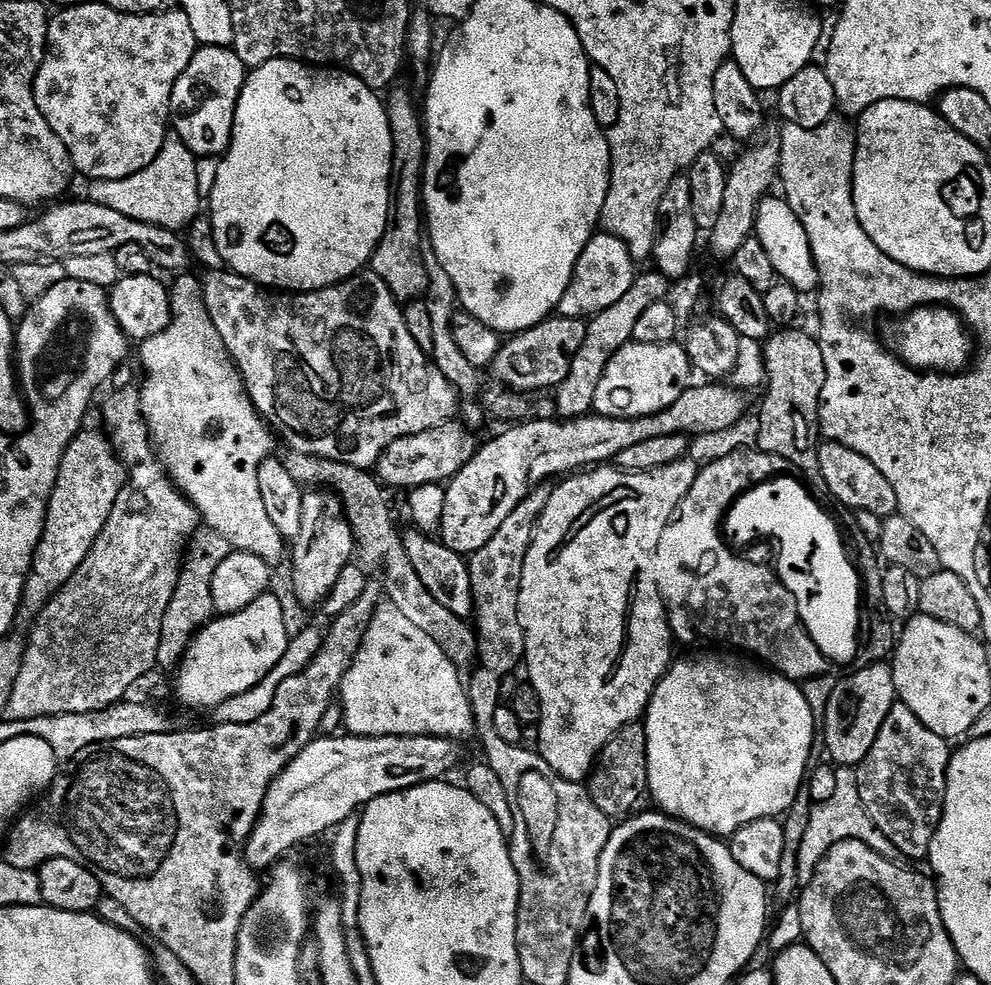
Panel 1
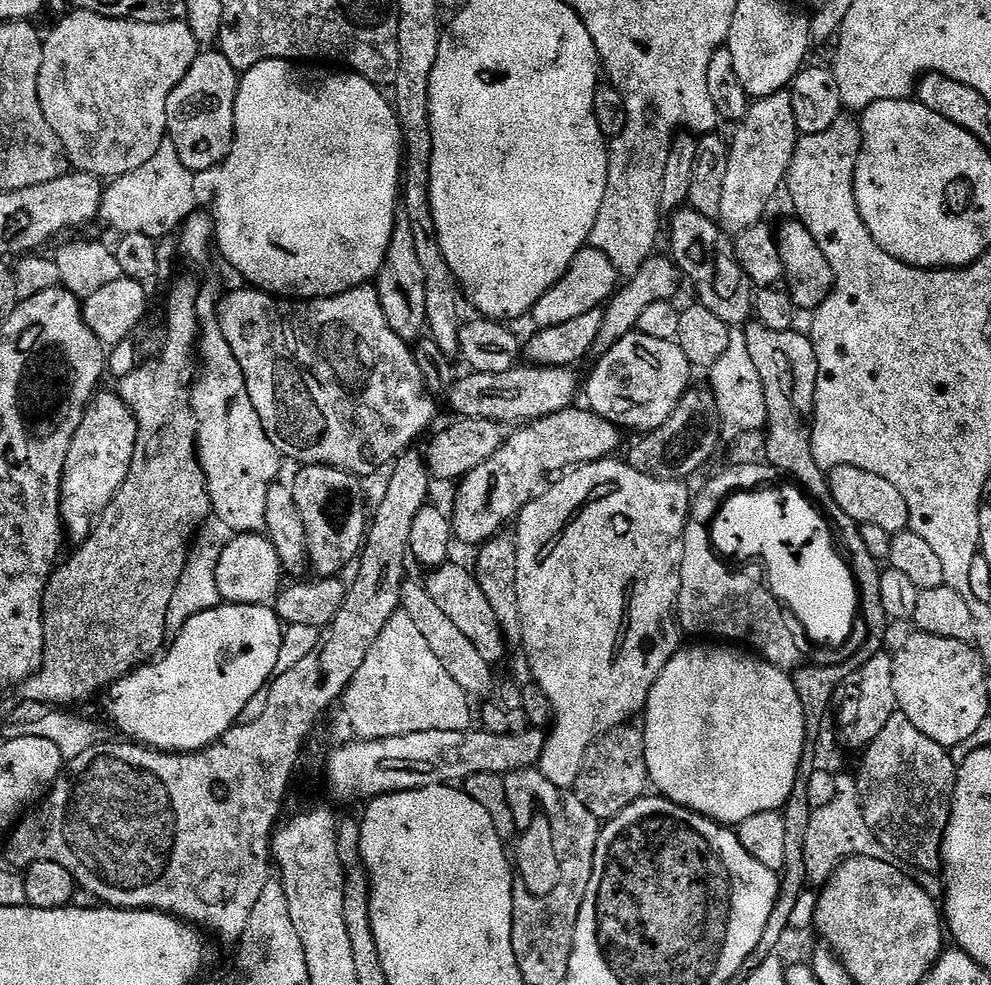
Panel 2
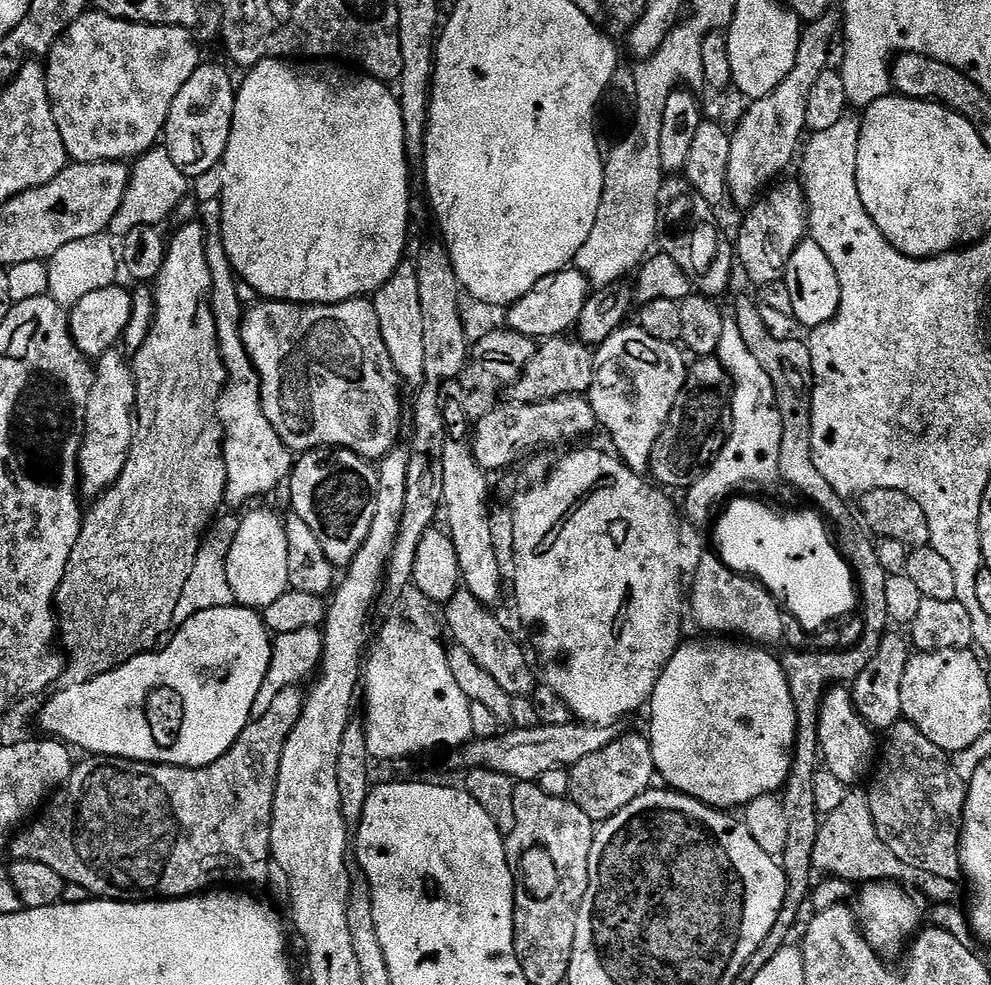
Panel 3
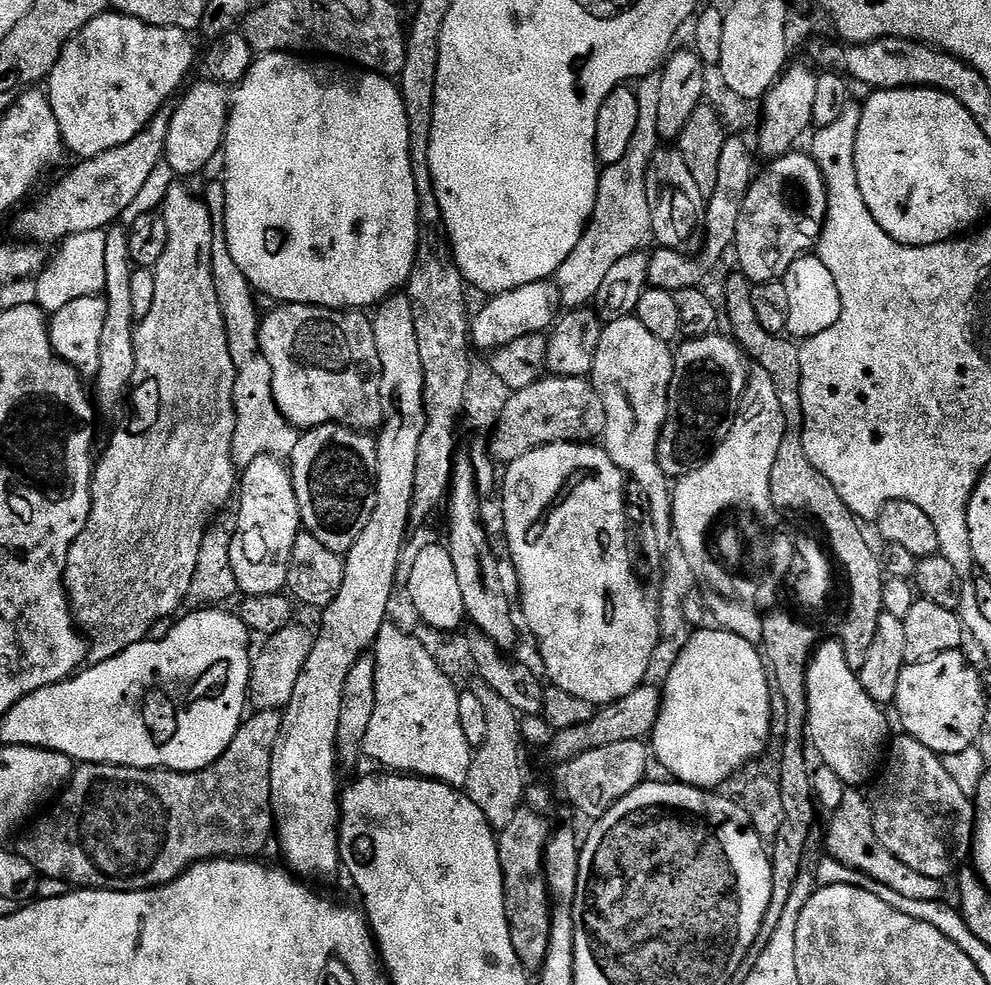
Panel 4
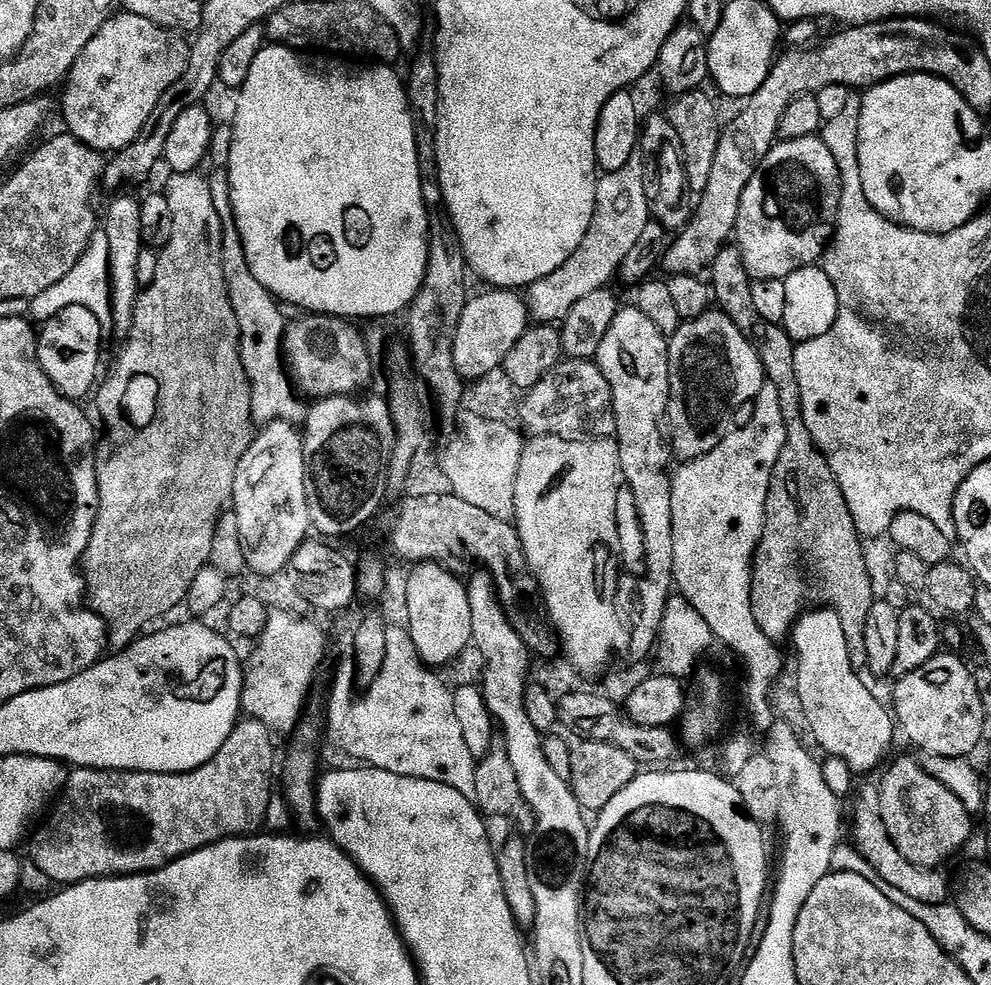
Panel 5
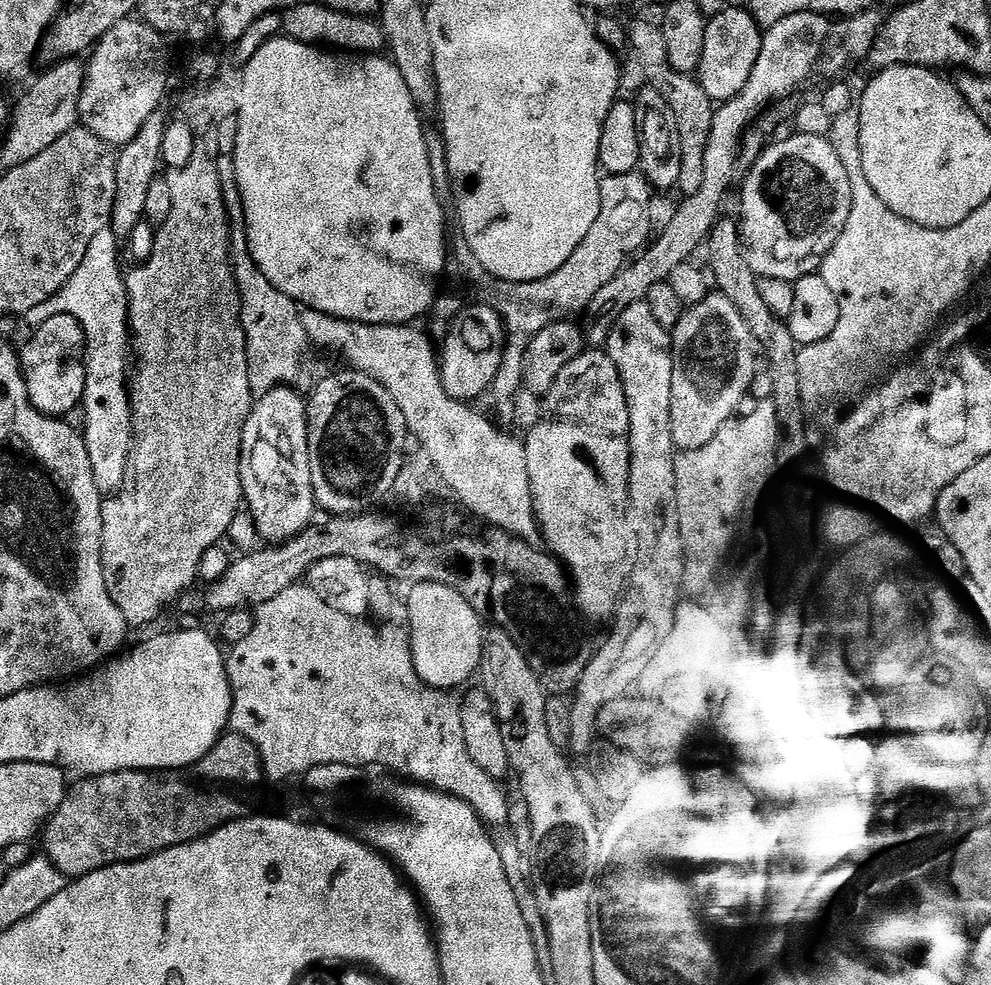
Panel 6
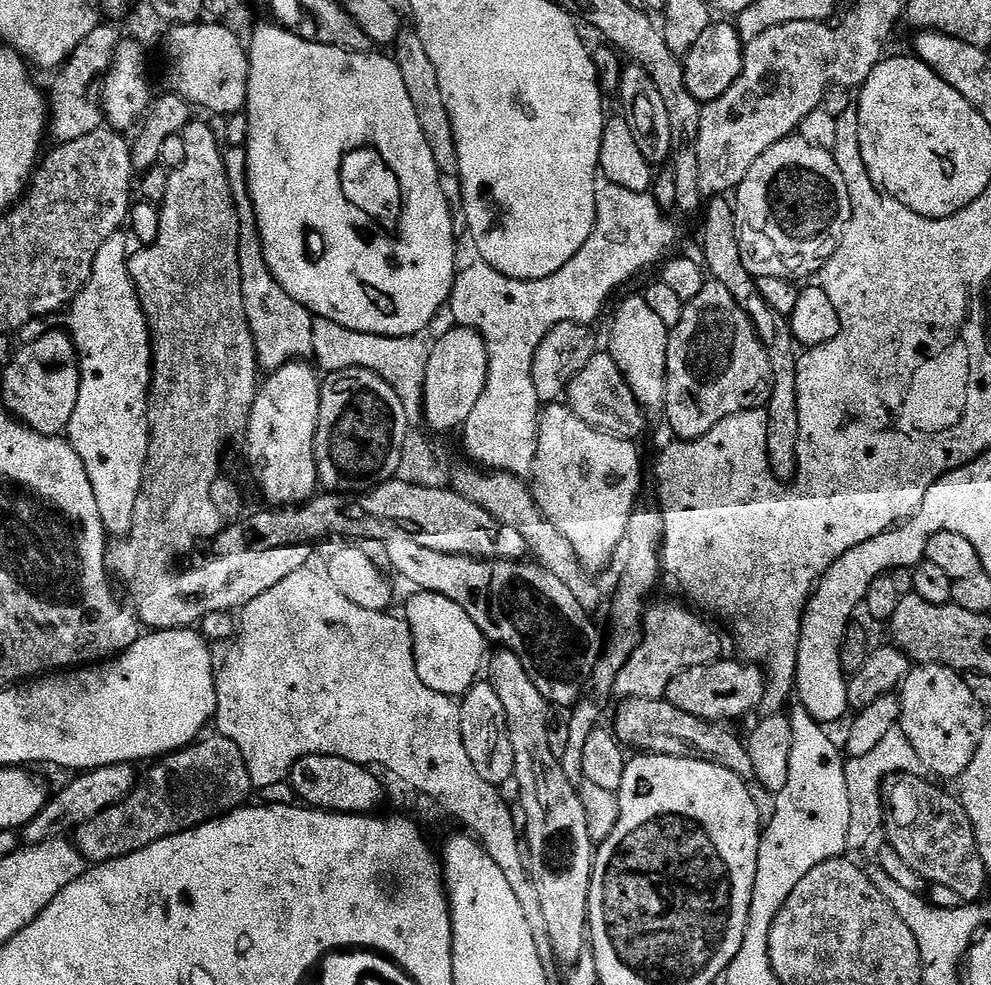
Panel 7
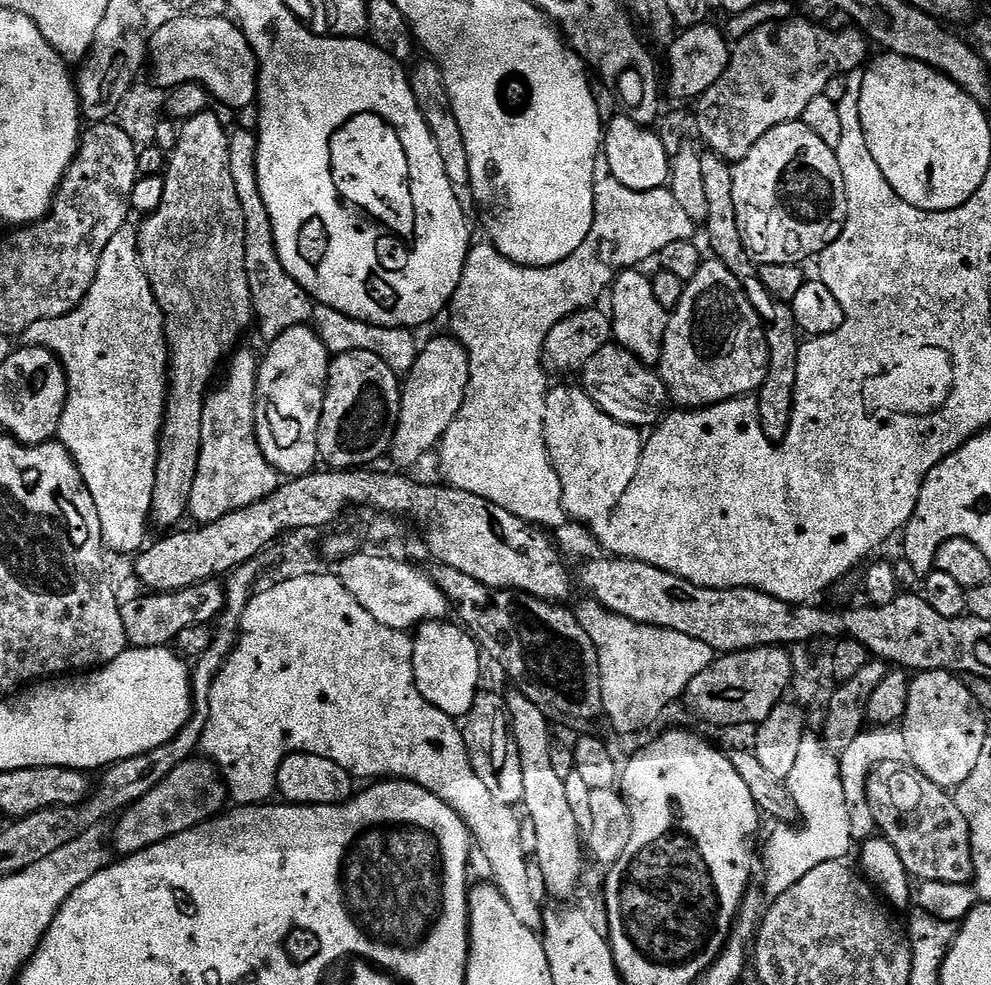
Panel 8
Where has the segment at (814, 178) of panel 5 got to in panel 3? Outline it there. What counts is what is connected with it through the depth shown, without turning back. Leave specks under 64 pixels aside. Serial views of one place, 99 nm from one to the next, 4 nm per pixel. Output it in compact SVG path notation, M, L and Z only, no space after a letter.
M795 179L785 184L776 182L757 199L751 208L743 213L740 233L736 236L735 255L744 272L756 286L779 281L790 262L790 254L806 236L806 205L804 189Z

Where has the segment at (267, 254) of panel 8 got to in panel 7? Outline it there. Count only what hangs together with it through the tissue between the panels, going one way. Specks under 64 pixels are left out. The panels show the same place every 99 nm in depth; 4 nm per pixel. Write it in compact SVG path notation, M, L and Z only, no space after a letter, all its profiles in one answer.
M224 148L226 174L230 178L230 190L234 194L234 206L238 210L240 237L238 238L238 262L242 270L242 294L246 302L246 318L254 334L256 362L265 373L278 371L284 364L304 358L312 350L313 313L304 304L299 304L278 281L266 260L264 246L260 241L260 230L256 221L254 202L250 198L248 185L248 149Z

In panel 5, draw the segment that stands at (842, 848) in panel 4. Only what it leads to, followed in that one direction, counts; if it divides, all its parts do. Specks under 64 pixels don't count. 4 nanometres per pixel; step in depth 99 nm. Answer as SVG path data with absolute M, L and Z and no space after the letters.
M875 799L868 800L856 808L856 817L852 820L852 839L858 854L862 856L877 872L882 882L894 886L900 893L906 894L916 902L924 904L947 904L950 900L948 880L943 871L934 868L919 868L914 862L906 862L902 854L898 854L898 846L890 842L890 834L886 834L886 822L882 822L880 805Z

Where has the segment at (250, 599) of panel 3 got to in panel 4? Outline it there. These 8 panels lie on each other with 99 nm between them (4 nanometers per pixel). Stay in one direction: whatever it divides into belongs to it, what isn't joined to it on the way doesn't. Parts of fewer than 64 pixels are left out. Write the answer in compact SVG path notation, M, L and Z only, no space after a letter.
M262 456L242 469L238 480L238 530L234 534L234 542L230 546L230 566L234 566L234 578L238 582L240 592L244 596L261 596L262 594L283 593L288 582L290 554L294 550L294 542L300 536L302 525L298 498L294 494L292 474L289 465L275 456Z

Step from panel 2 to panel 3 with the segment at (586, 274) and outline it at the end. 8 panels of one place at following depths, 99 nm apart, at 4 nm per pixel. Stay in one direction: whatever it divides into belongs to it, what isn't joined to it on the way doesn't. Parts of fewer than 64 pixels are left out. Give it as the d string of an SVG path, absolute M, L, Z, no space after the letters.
M569 266L552 276L542 278L530 294L518 298L518 302L507 305L507 327L513 328L518 334L531 336L537 342L543 342L550 336L563 336L569 330L575 329L579 315L590 295L590 285L586 277L575 267Z

